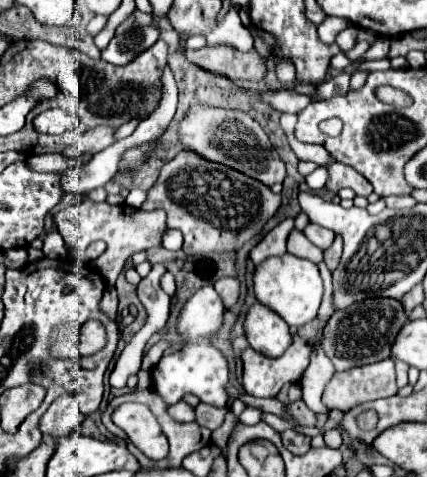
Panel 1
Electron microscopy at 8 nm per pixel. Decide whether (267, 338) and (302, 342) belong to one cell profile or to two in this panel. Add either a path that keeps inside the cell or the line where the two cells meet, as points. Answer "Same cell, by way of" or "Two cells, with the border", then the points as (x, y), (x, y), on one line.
Two cells, with the border (250, 346), (257, 353), (277, 358), (283, 355), (291, 346), (292, 336)

